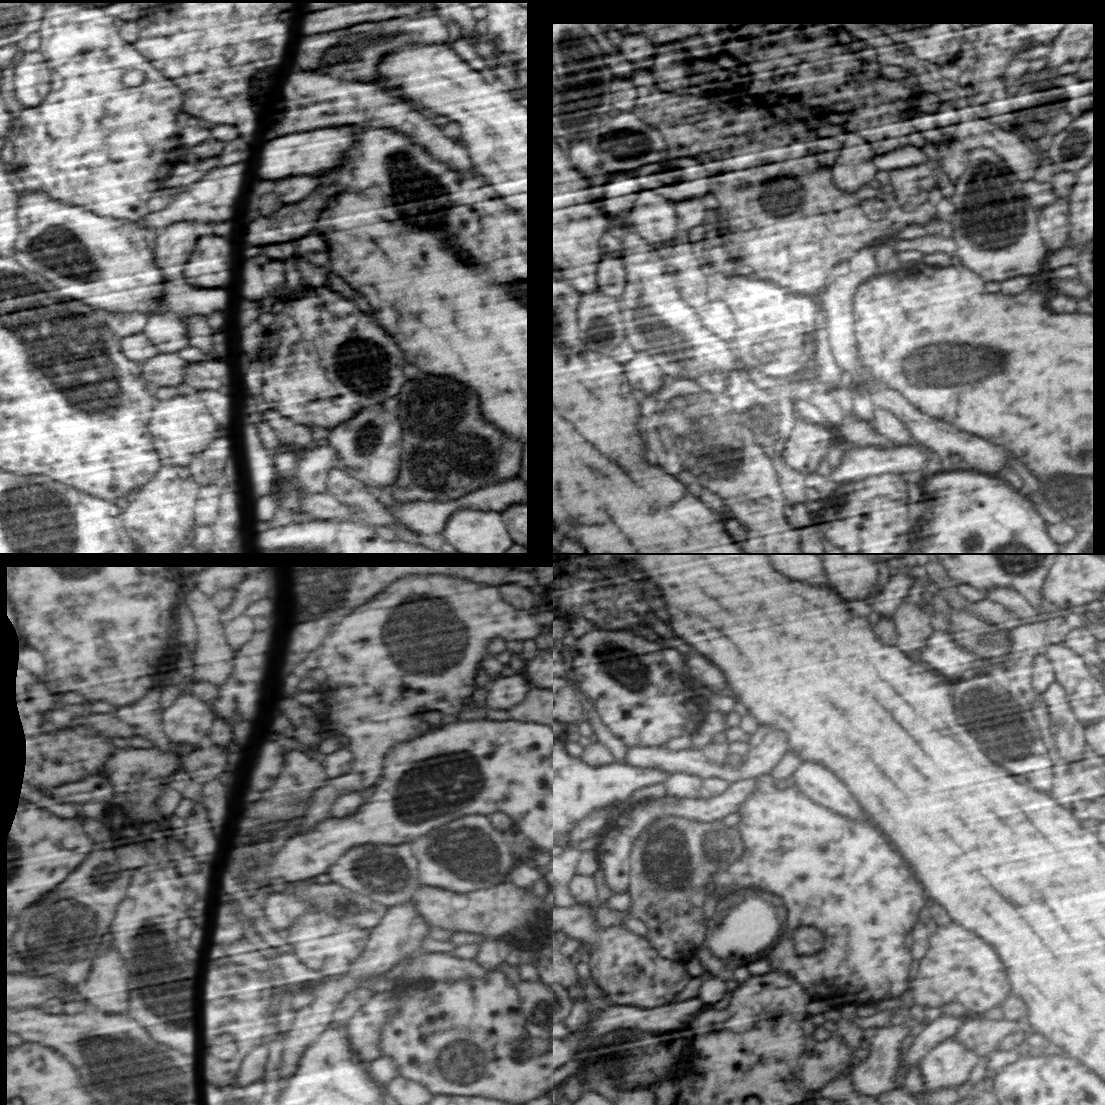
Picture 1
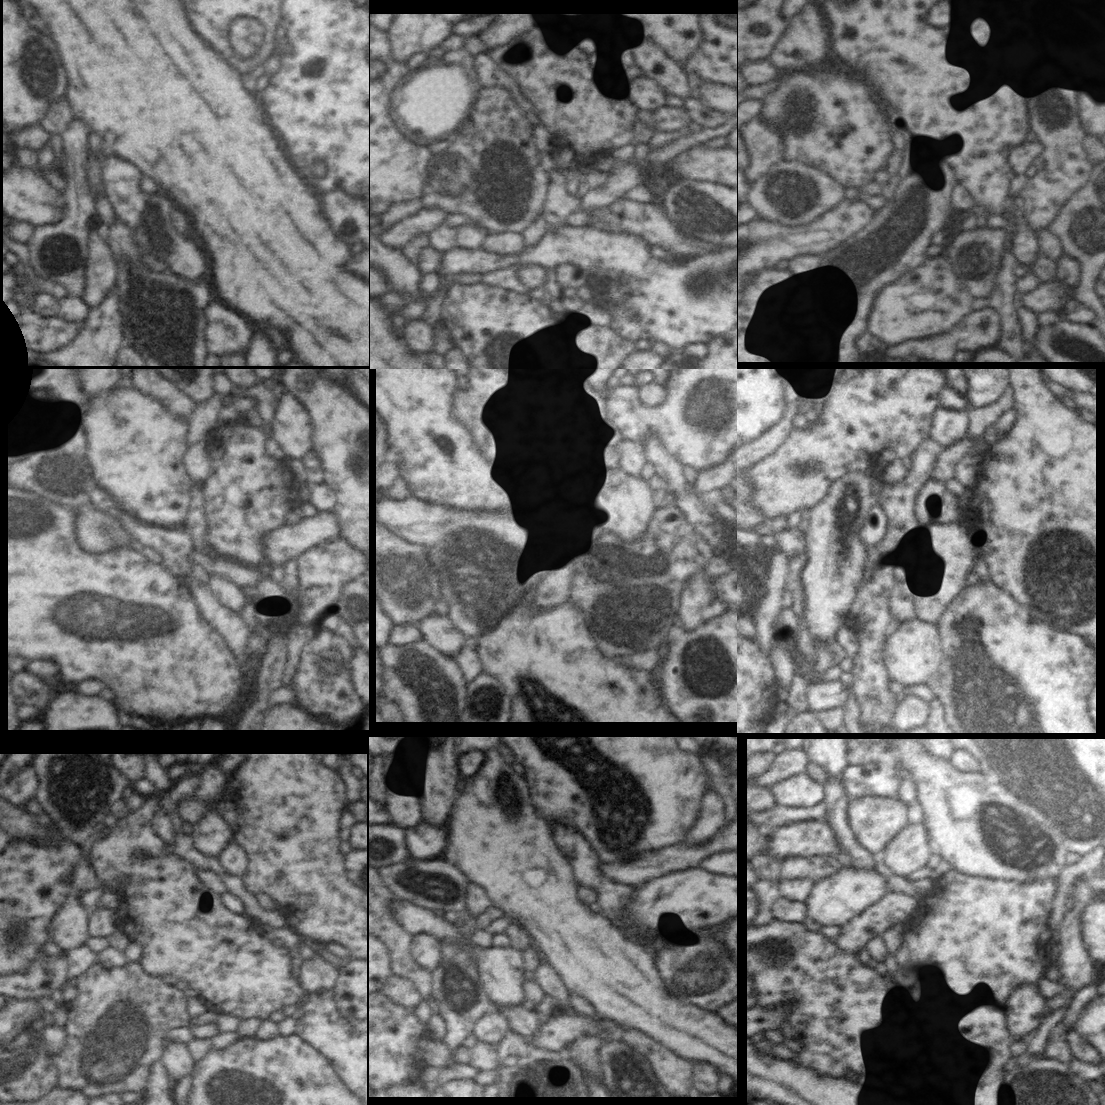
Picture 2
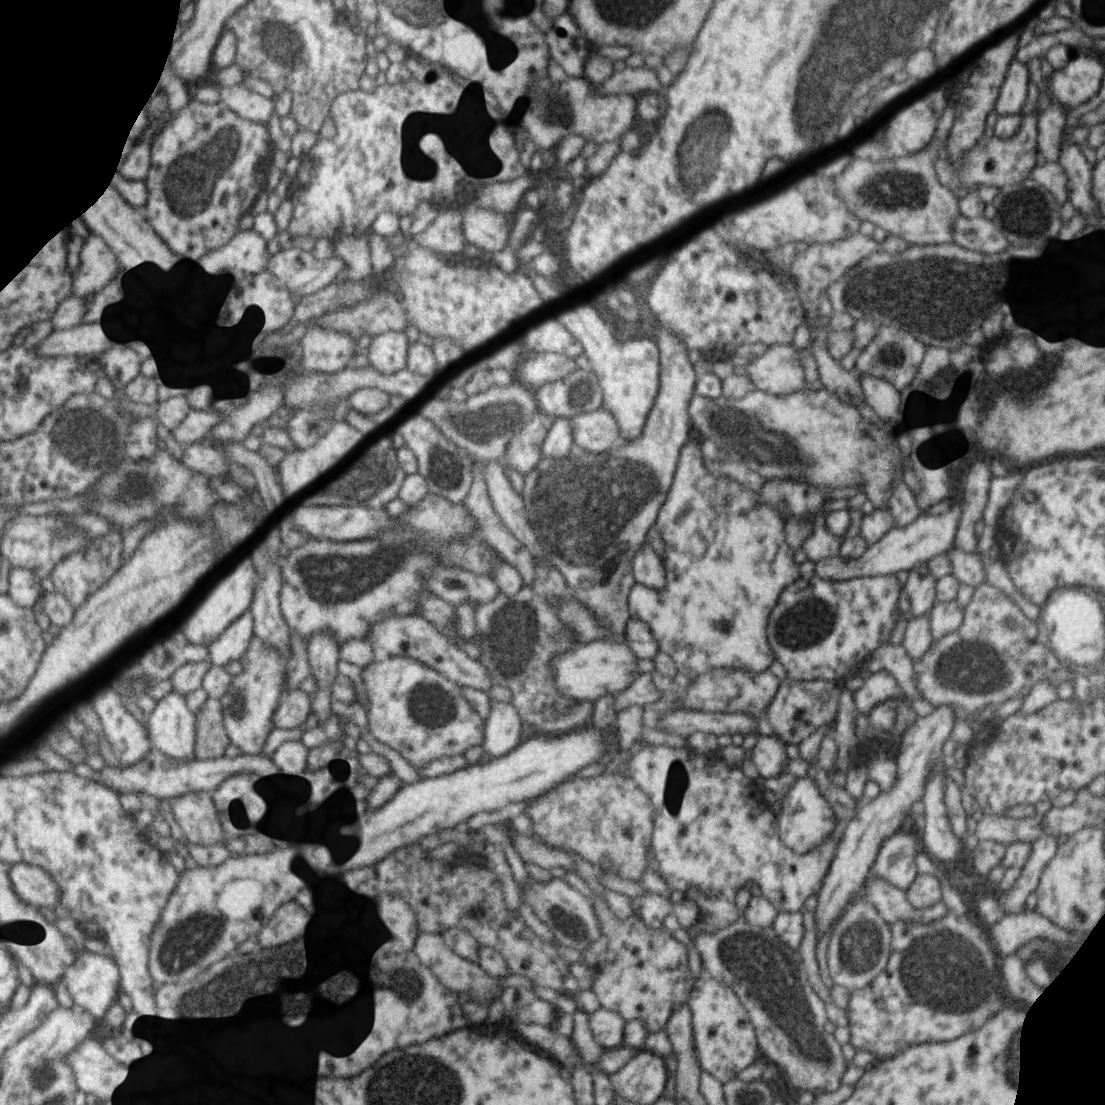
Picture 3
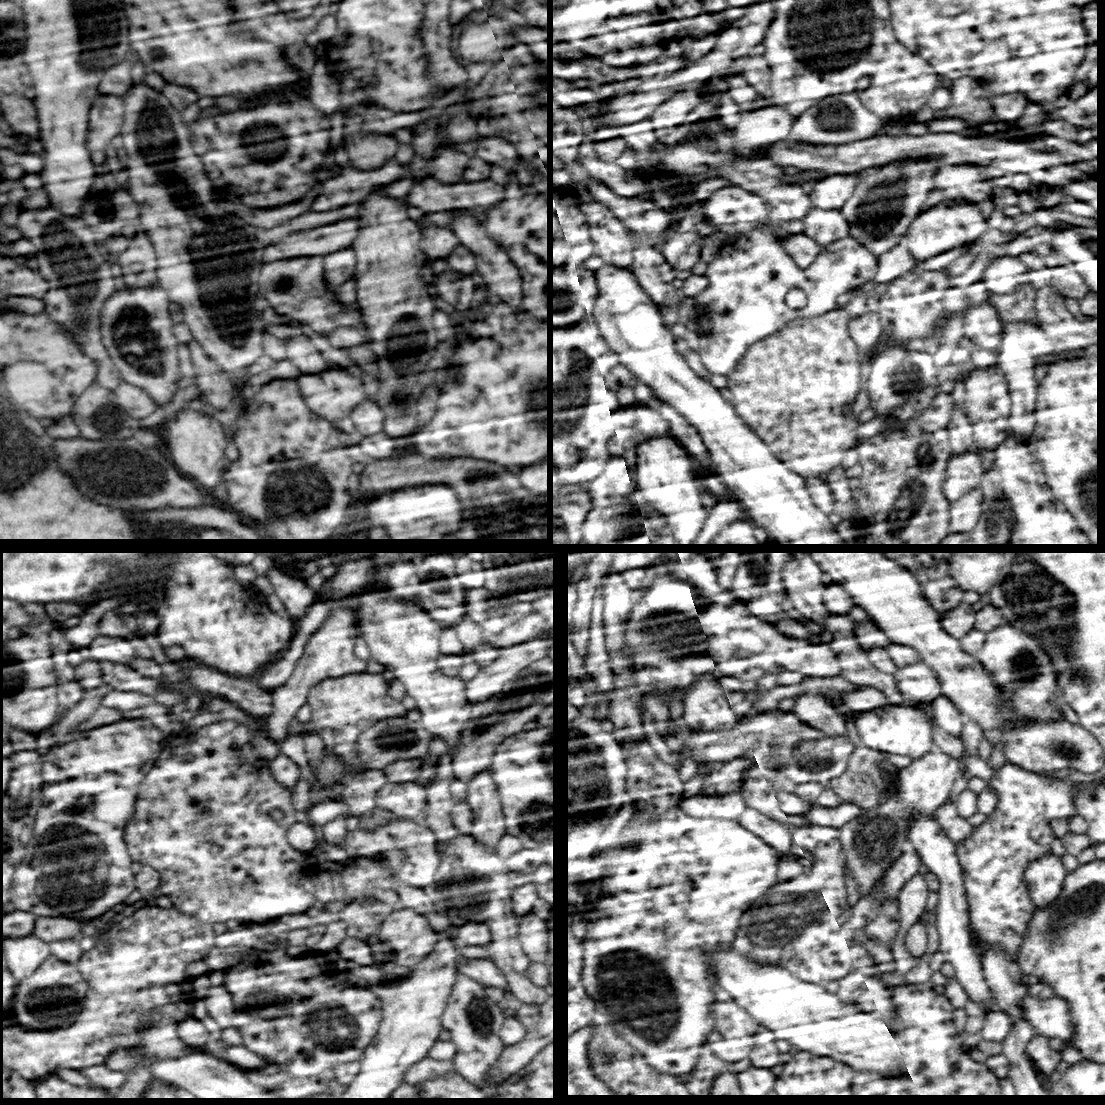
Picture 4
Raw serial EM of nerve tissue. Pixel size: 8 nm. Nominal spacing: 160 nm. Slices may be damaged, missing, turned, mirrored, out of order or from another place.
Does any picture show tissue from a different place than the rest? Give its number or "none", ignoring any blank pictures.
none

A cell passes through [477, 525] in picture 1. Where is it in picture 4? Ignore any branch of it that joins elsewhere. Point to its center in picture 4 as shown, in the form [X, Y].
[663, 476]

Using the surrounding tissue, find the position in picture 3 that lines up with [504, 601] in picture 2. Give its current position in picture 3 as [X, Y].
[558, 524]

